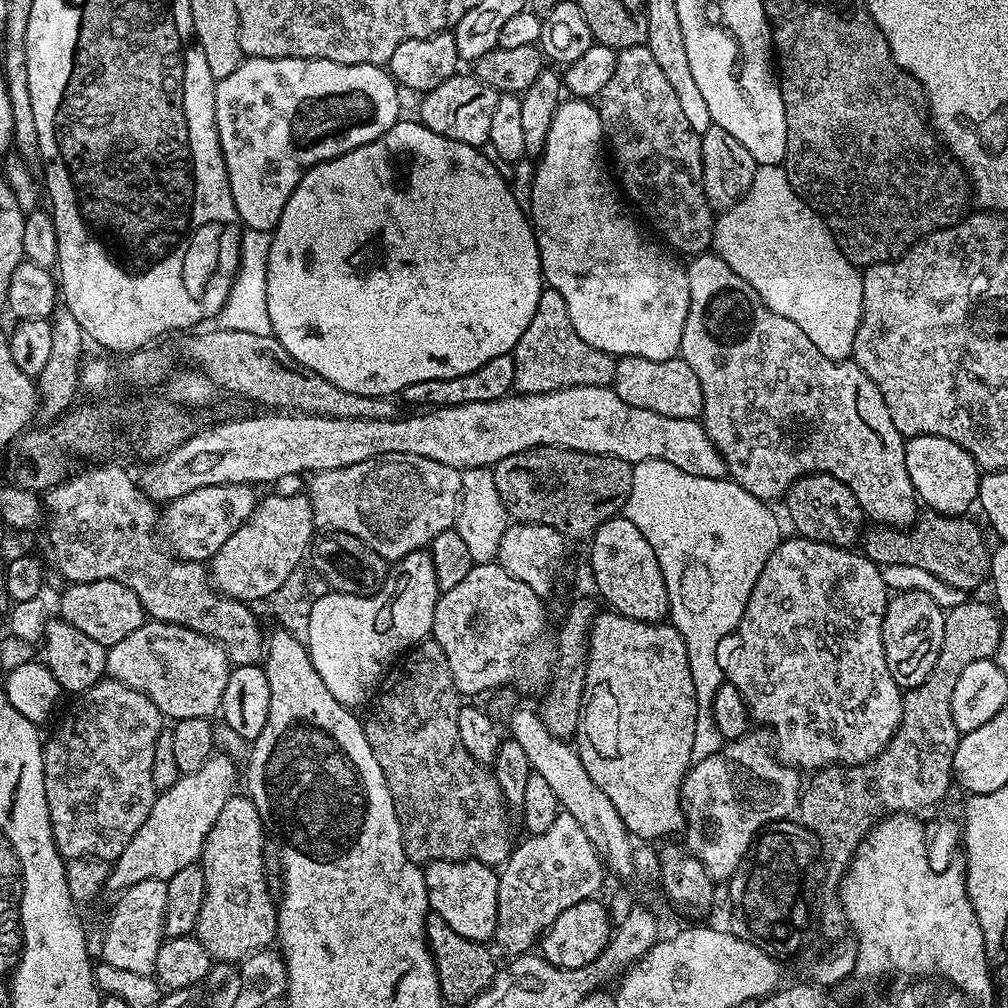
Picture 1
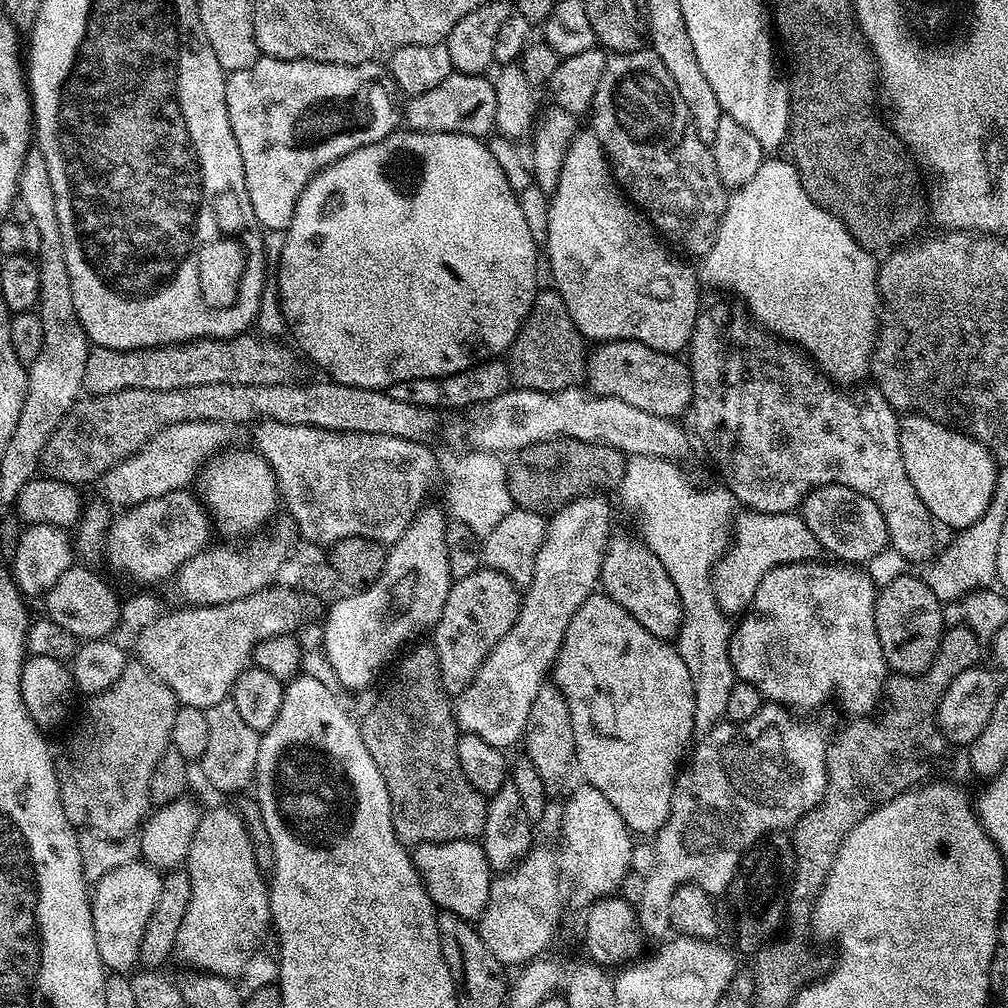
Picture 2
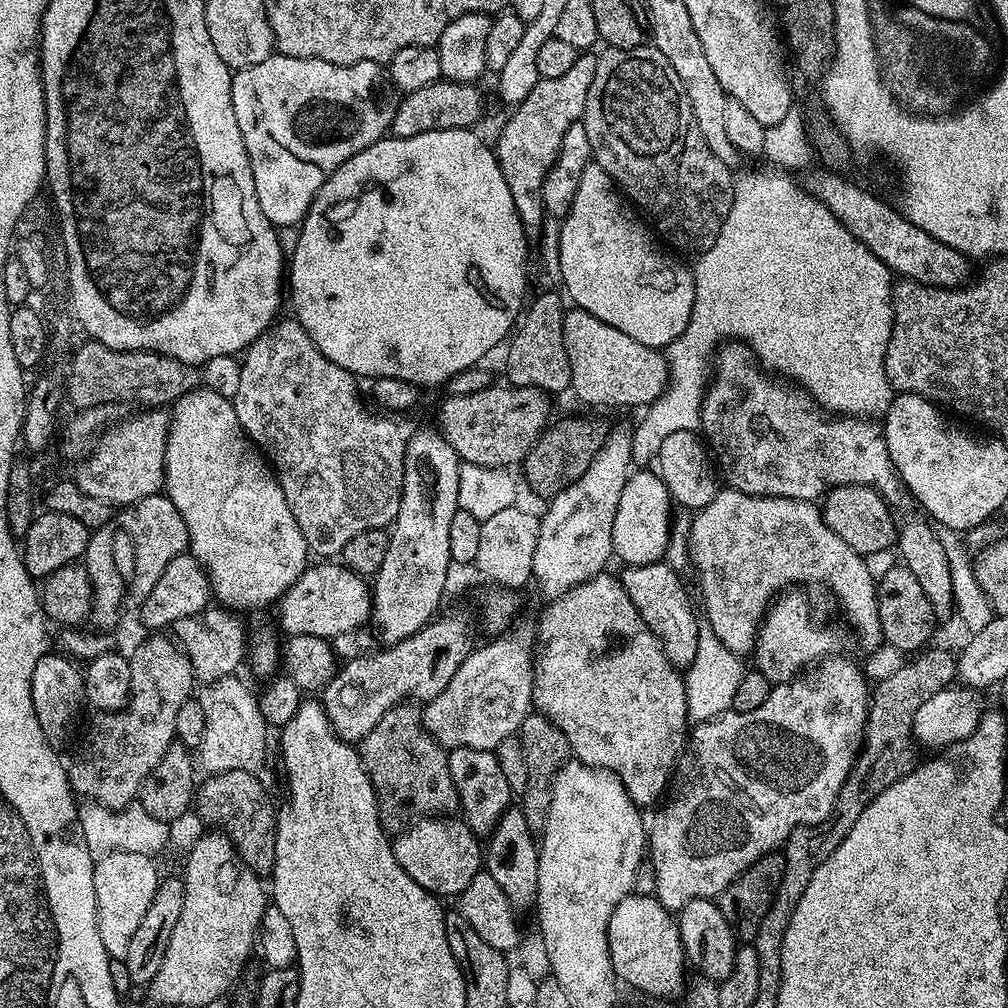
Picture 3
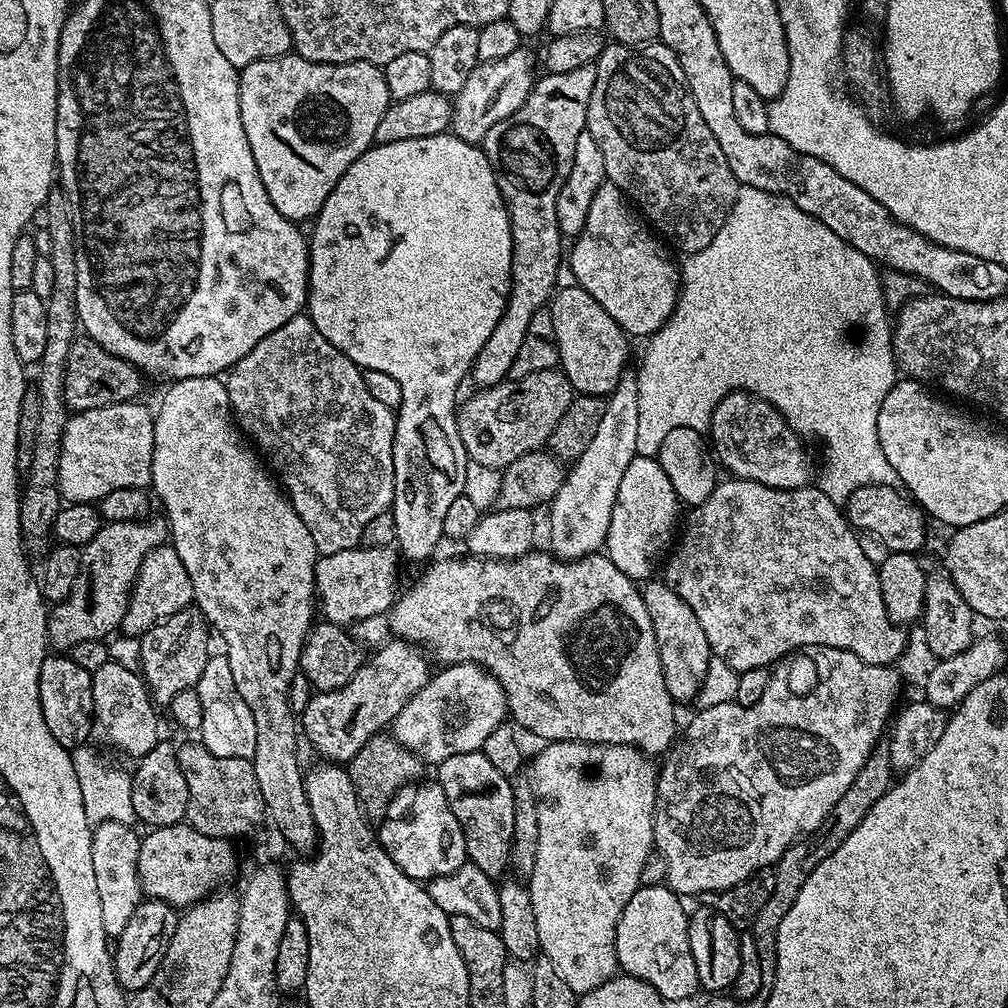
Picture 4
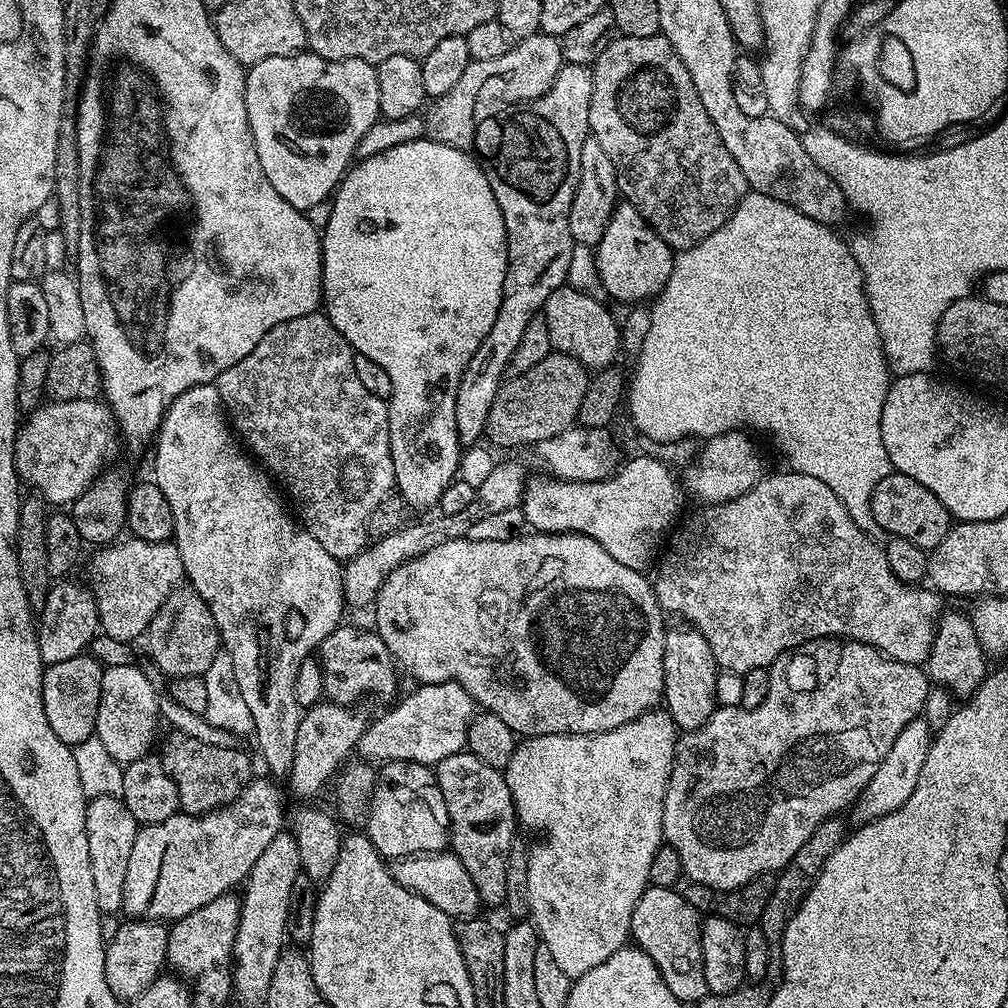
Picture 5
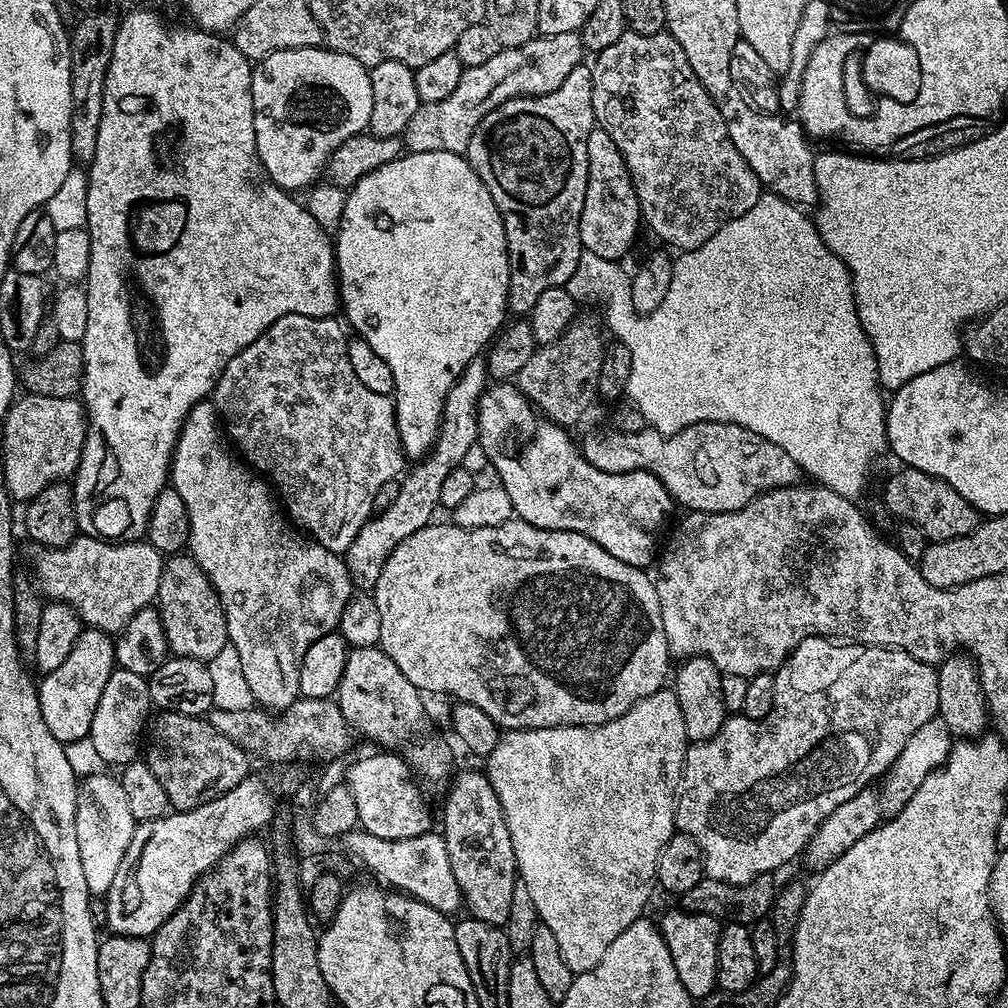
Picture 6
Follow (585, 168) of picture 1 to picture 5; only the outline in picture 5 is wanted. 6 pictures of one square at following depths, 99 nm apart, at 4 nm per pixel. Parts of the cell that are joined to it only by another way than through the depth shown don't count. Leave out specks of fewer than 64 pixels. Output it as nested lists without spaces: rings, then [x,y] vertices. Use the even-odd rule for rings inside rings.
[[[627,202],[617,203],[612,209],[594,251],[601,289],[625,306],[640,306],[651,301],[659,296],[670,278],[674,249],[645,222],[638,209]]]

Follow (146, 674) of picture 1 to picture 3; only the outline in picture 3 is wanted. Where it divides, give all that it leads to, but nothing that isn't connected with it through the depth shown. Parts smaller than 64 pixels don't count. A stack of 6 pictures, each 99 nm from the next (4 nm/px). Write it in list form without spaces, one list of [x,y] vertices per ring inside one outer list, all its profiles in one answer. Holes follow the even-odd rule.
[[[342,562],[316,563],[305,568],[298,582],[277,601],[276,610],[284,633],[294,636],[310,634],[312,637],[327,639],[344,636],[354,631],[359,624],[367,625],[372,614],[369,581]],[[214,606],[190,618],[180,619],[172,626],[176,642],[190,658],[193,675],[201,683],[212,683],[221,676],[233,675],[240,662],[245,661],[248,633],[237,616],[231,609]]]

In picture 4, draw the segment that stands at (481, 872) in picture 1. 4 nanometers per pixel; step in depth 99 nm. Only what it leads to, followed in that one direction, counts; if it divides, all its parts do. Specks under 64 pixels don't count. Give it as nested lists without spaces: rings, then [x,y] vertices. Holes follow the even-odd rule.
[[[413,782],[400,788],[378,828],[380,844],[386,854],[390,854],[392,864],[417,882],[454,874],[454,870],[468,859],[462,826],[458,826],[458,818],[454,818],[454,810],[450,810],[450,802],[442,786],[435,782],[424,783]]]

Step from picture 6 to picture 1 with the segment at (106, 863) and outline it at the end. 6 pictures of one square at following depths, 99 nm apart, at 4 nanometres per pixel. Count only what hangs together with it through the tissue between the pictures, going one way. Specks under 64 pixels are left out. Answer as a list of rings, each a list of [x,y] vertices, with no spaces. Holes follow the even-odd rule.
[[[143,880],[125,888],[115,897],[116,905],[108,916],[108,933],[104,936],[103,963],[131,973],[151,976],[155,973],[155,959],[159,946],[166,939],[166,883],[163,880]]]

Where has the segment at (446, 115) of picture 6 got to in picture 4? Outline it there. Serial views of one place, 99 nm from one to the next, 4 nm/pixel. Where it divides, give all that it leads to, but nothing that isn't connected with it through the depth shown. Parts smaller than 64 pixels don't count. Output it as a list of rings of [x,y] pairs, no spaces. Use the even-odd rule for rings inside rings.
[[[527,50],[515,52],[507,58],[477,64],[474,74],[466,78],[462,90],[458,90],[452,100],[451,135],[462,138],[462,142],[483,145],[490,126],[494,126],[499,120],[510,118],[510,114],[514,114],[514,110],[518,110],[532,93],[533,83],[532,56]]]

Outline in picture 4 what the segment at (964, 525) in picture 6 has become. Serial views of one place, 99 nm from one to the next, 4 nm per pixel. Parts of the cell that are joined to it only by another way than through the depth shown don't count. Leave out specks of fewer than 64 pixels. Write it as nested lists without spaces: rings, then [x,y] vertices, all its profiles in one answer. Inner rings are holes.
[[[875,484],[854,490],[846,505],[846,515],[849,524],[857,533],[878,537],[889,553],[919,553],[919,548],[923,546],[924,539],[928,536],[928,528],[924,525],[924,520],[926,521],[924,509],[899,487],[891,488],[885,484]]]

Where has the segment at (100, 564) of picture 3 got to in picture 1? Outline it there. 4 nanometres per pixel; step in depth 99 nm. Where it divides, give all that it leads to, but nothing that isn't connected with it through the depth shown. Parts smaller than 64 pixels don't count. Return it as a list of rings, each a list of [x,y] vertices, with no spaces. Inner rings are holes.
[[[219,484],[202,486],[198,490],[190,490],[190,494],[182,494],[182,498],[167,501],[162,508],[162,532],[166,537],[167,547],[181,560],[211,561],[212,556],[222,550],[222,542],[226,542],[226,538],[230,538],[230,534],[234,534],[234,530],[238,530],[238,526],[242,526],[250,518],[256,508],[256,492],[257,489],[251,484]]]

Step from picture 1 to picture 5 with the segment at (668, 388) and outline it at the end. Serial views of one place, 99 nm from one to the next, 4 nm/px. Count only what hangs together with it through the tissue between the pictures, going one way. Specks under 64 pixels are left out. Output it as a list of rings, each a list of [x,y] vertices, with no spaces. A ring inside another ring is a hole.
[[[569,286],[556,288],[550,298],[544,303],[543,317],[546,330],[550,330],[550,342],[553,349],[565,352],[568,356],[583,357],[586,355],[586,364],[589,369],[603,370],[611,368],[621,355],[620,330],[618,320],[612,317],[612,312],[598,300],[595,295],[583,293],[582,290]]]

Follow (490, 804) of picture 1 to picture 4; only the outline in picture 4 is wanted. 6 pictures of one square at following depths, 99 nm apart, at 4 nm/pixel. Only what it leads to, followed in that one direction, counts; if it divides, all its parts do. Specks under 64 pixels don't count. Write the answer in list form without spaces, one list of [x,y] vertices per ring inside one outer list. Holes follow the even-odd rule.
[[[381,734],[370,738],[358,754],[348,761],[348,777],[350,782],[354,782],[356,797],[360,803],[360,809],[364,812],[364,817],[373,826],[383,824],[385,816],[388,814],[388,807],[393,798],[398,794],[400,788],[419,781],[420,776],[426,769],[425,761],[419,760],[406,746],[402,746],[390,734]]]

